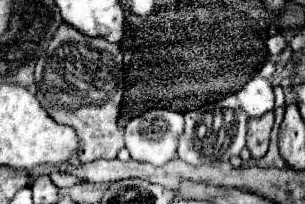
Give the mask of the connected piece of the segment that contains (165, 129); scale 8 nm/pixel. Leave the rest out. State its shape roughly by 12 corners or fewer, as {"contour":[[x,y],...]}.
{"contour":[[152,109],[126,125],[136,161],[166,165],[184,115]]}

